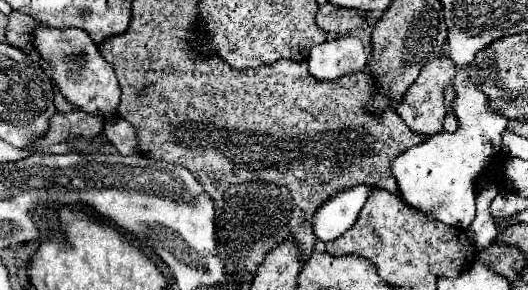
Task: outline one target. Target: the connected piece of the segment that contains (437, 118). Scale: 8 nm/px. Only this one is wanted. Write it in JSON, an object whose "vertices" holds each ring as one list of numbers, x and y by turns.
{"vertices":[[440,53,436,59,428,61,424,69,420,71,420,77,410,85,410,89,404,93,402,101,394,105,396,111,400,111,400,117,406,121,406,125,414,133,422,135,434,135,442,131,442,123,446,117,446,107,444,107,444,89,454,85,454,77,458,73,458,67,454,61,450,61,448,53]]}

